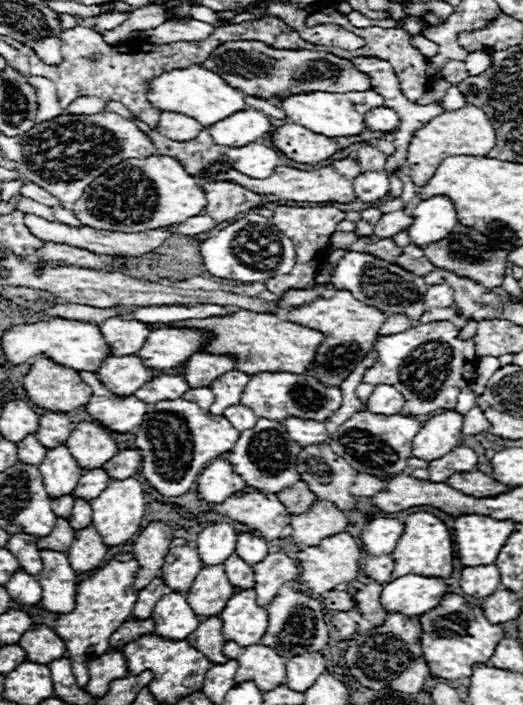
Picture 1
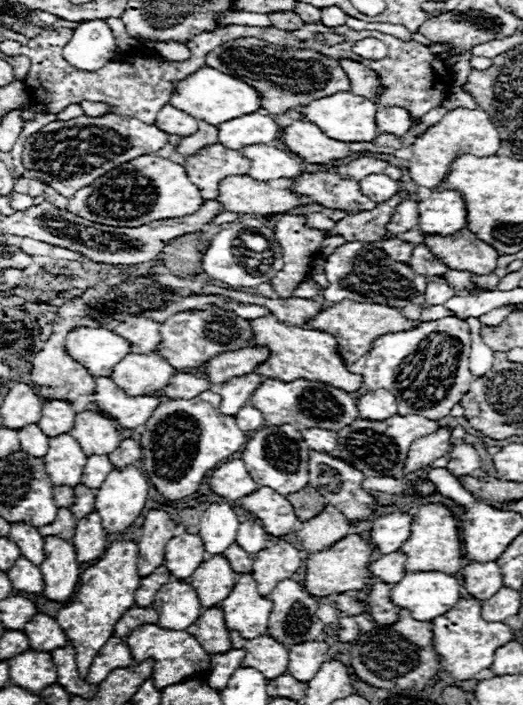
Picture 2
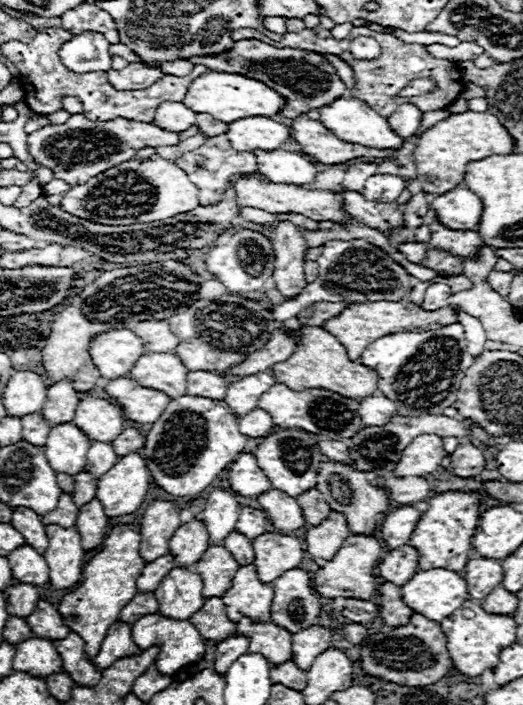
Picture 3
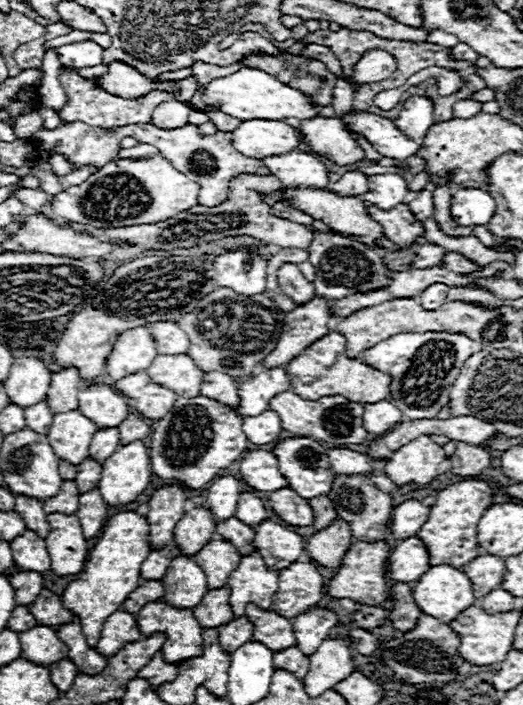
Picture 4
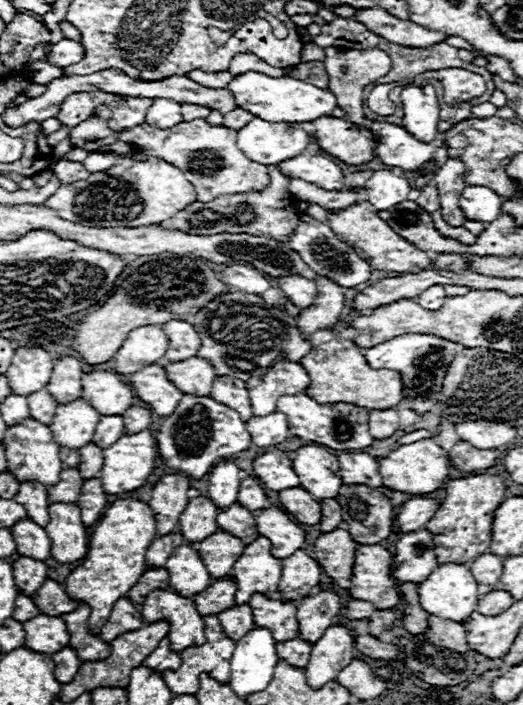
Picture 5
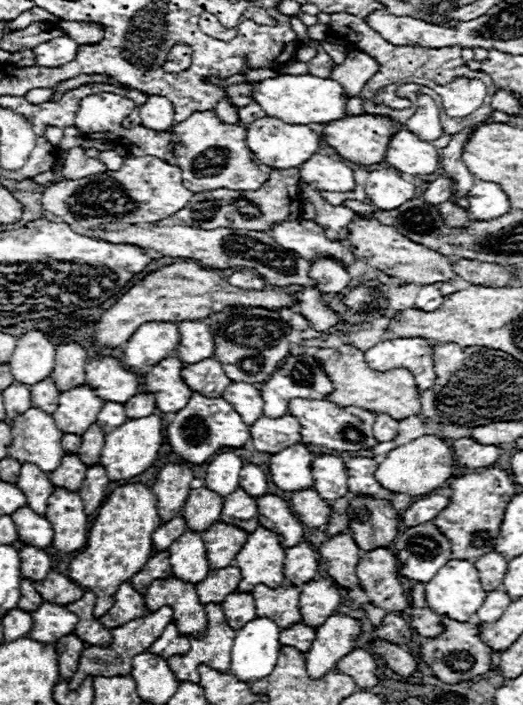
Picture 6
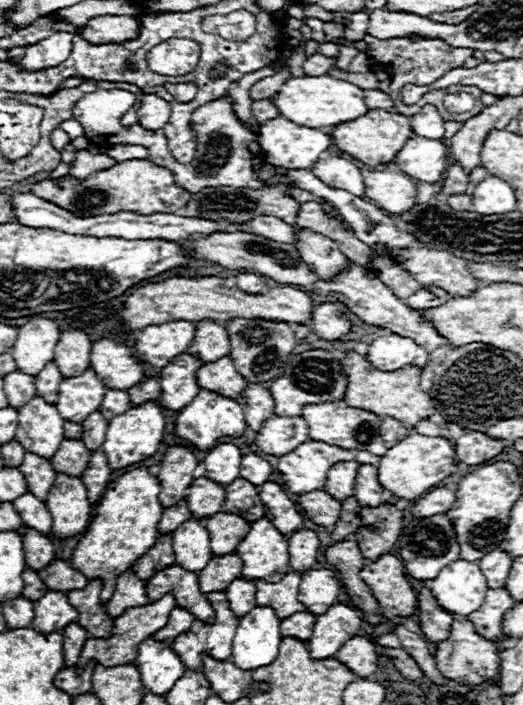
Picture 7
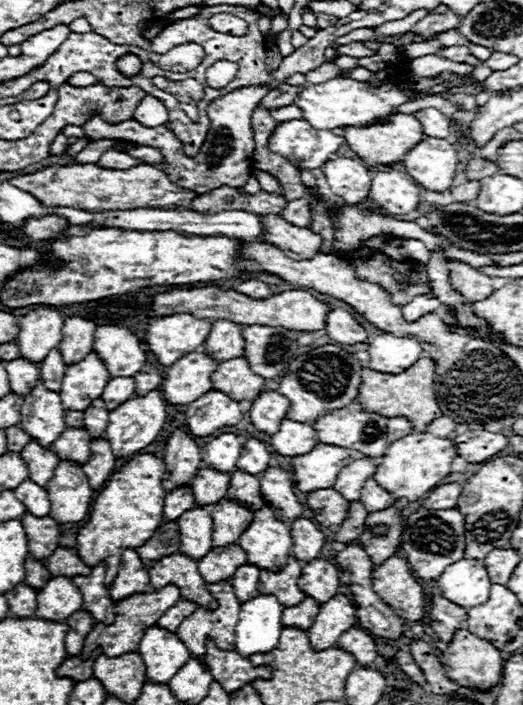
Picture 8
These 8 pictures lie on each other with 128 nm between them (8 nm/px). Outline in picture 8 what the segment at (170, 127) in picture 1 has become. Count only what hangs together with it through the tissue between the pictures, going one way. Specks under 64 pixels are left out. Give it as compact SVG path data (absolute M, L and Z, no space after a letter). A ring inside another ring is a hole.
M146 96L134 110L134 120L138 120L142 126L160 126L168 122L168 108L154 96Z

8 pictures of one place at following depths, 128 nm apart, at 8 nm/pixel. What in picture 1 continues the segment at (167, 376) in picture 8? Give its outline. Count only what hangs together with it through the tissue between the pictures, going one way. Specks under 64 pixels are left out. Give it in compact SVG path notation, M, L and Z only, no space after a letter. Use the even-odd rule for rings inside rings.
M80 372L82 380L86 382L94 382L94 394L92 400L86 404L88 414L102 422L102 426L114 430L114 432L132 432L132 428L136 428L138 424L142 424L146 412L150 410L150 404L134 398L134 396L116 396L112 394L104 384L100 384L98 376L94 372Z

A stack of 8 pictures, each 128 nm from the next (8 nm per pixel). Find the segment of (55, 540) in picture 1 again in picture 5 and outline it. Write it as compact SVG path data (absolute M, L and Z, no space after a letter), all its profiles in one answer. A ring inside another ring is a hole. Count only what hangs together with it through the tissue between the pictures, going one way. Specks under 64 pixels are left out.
M64 468L60 472L60 482L48 488L48 500L74 500L78 502L84 478L78 468Z

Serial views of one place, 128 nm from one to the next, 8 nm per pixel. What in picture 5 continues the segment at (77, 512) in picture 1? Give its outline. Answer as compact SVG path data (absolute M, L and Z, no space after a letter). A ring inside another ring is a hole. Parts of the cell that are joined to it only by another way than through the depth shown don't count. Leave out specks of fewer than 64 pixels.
M88 442L86 446L80 448L80 464L78 470L82 472L82 478L94 478L102 470L102 448L96 446L94 442Z

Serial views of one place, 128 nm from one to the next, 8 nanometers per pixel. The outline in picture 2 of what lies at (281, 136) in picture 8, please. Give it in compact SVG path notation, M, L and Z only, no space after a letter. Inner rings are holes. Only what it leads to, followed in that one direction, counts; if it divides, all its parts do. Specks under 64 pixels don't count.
M252 112L218 126L218 142L226 148L242 150L252 144L268 144L280 136L280 128L272 116Z

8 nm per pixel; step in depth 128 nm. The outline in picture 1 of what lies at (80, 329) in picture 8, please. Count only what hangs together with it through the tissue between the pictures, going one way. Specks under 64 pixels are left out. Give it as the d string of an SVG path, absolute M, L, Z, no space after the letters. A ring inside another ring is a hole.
M46 412L40 416L40 428L36 434L38 434L38 440L46 444L46 448L56 448L58 444L68 440L72 430L74 430L74 424L70 424L68 414Z

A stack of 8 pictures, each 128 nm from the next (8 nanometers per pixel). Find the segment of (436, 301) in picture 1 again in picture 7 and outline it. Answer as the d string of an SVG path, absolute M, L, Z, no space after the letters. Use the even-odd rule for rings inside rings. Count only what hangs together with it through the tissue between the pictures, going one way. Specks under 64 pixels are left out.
M418 290L416 294L412 294L408 300L406 300L406 306L412 308L412 310L428 310L428 308L434 308L438 304L442 304L444 300L442 298L436 298L432 292L428 290Z

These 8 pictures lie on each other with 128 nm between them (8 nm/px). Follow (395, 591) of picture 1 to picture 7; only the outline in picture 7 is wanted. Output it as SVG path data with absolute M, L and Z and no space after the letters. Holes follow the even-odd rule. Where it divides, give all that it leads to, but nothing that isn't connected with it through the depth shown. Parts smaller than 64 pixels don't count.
M456 560L442 568L432 580L430 590L440 606L456 616L466 616L478 610L486 596L486 578L476 562Z

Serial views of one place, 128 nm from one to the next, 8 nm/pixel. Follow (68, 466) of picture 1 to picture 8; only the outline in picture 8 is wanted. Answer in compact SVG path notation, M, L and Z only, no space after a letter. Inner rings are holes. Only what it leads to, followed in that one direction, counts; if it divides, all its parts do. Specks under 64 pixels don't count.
M96 352L84 356L84 360L70 364L62 380L62 406L84 410L92 400L100 398L102 388L110 380L110 372Z

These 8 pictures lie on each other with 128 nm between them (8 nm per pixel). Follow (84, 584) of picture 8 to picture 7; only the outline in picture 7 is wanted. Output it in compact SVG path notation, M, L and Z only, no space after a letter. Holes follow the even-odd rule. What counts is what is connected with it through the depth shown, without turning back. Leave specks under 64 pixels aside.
M90 580L86 588L68 592L70 602L80 612L78 624L82 624L92 638L94 636L106 638L112 632L112 618L106 614L106 608L100 602L100 590L102 590L102 580Z

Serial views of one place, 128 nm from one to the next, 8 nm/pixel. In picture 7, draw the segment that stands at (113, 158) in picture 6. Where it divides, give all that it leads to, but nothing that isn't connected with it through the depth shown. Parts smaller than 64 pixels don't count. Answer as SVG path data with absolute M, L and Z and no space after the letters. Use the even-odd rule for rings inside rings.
M116 144L112 148L106 150L108 156L114 156L118 162L122 160L130 160L130 158L148 158L148 150L144 146L122 146L122 144Z

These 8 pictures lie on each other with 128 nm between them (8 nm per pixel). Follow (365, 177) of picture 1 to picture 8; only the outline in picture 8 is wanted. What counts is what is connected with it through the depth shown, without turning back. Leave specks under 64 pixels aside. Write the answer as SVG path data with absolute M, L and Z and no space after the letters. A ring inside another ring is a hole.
M390 168L388 172L374 172L372 174L372 186L370 186L368 198L372 202L376 202L380 208L388 210L390 214L408 214L408 212L416 210L420 204L420 186L406 172Z

